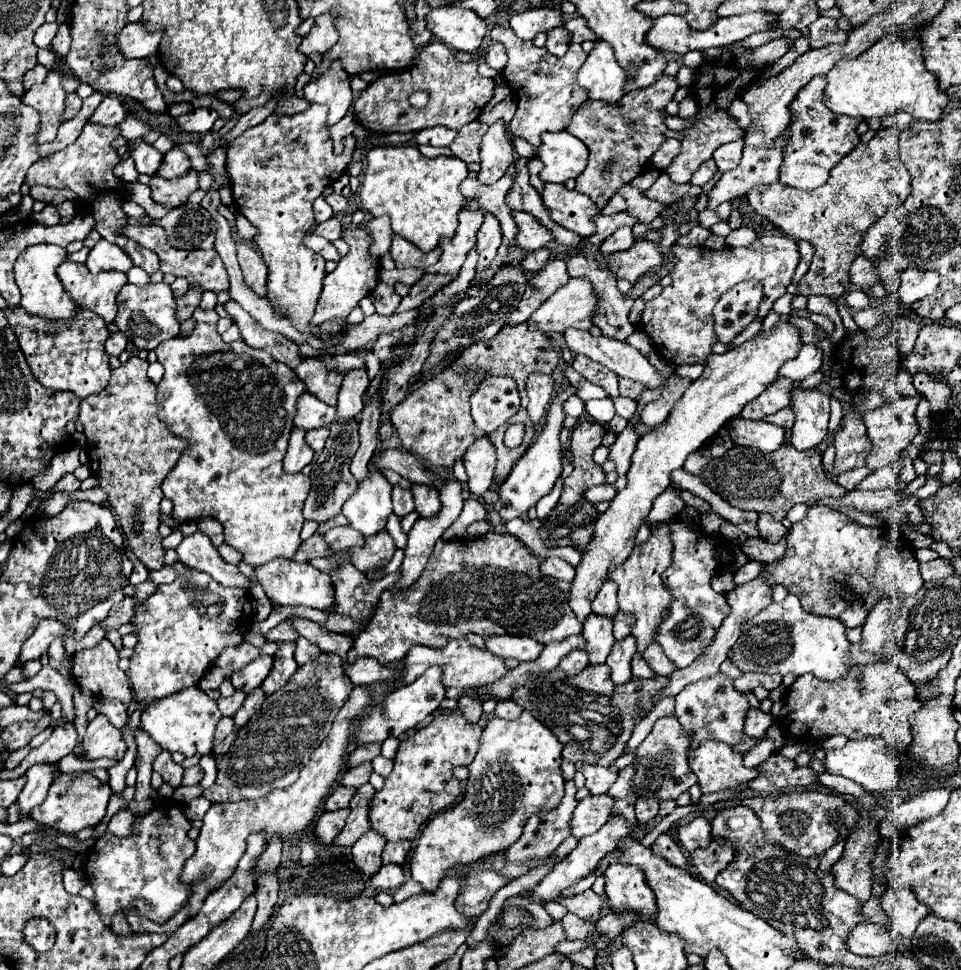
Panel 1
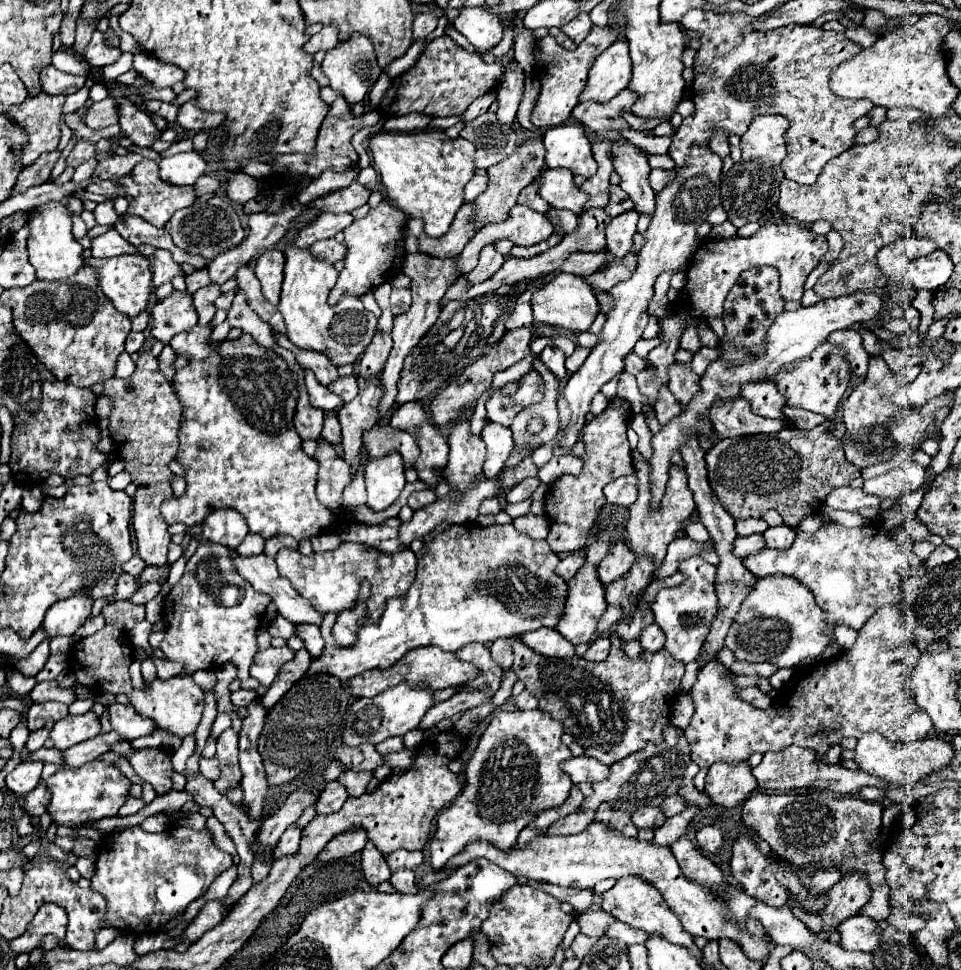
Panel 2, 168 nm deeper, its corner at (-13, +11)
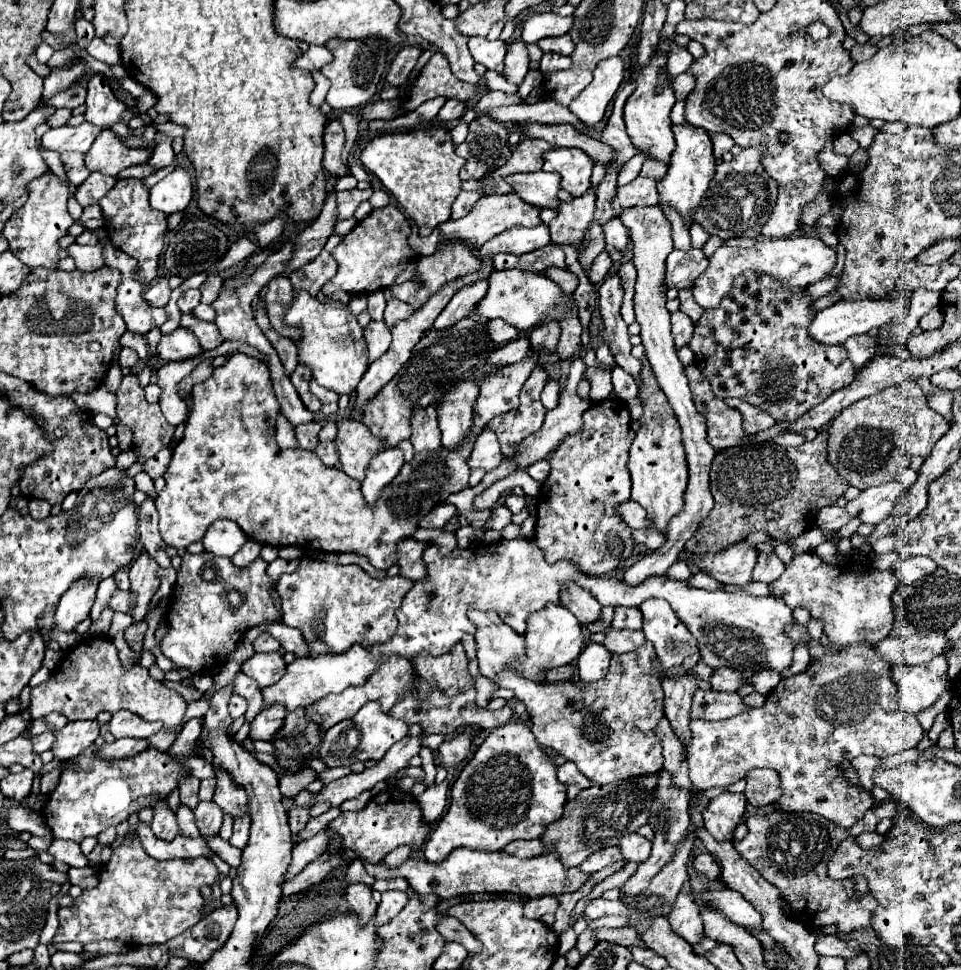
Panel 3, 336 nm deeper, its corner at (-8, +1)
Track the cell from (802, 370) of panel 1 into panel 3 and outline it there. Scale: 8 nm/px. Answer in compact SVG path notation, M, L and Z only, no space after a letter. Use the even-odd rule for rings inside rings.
M855 335L851 339L847 339L843 343L849 351L849 359L853 361L855 367L861 367L863 363L867 363L875 353L877 353L877 339L871 337L871 335Z

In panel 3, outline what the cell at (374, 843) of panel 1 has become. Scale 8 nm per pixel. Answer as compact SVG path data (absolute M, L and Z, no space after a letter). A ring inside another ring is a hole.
M355 883L347 887L347 915L355 915L359 923L367 923L377 909L377 903L371 897L371 887L363 883Z

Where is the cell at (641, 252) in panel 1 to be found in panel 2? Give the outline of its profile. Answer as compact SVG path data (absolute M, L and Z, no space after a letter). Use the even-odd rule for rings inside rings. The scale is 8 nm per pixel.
M628 251L628 255L614 257L602 269L598 269L598 271L584 277L584 279L592 285L592 289L610 291L614 285L630 279L634 275L634 271L636 271L636 265L638 265L638 253L636 251Z

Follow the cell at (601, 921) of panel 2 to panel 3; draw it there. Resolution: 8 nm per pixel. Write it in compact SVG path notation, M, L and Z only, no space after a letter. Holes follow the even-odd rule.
M623 927L623 929L599 929L597 931L599 941L613 941L625 947L645 947L645 943L641 941L641 931L633 929L633 927Z

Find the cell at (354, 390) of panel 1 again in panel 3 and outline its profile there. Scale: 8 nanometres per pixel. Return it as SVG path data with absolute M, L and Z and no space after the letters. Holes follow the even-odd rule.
M371 321L365 327L365 341L369 345L369 359L379 359L391 345L391 331L383 321Z

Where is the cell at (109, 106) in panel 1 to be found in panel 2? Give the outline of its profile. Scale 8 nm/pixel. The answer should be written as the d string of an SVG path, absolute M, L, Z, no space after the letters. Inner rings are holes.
M108 95L104 101L94 103L88 109L88 115L84 117L84 123L90 129L102 129L102 127L108 127L108 125L116 125L118 123L118 115L120 115L120 111L118 111L116 97Z

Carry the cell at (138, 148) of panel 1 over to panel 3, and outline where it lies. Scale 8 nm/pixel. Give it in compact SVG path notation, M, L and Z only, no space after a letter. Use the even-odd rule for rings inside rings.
M91 75L87 81L87 101L85 101L85 121L107 127L121 121L121 113L127 109L111 91L107 77Z

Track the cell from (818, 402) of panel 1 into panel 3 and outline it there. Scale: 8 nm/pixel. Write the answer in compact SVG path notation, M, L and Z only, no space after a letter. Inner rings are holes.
M747 271L747 275L739 275L735 279L731 291L721 299L715 311L705 311L701 319L695 323L695 333L689 343L691 351L695 353L695 367L705 375L711 383L711 389L717 399L739 397L753 407L761 407L767 411L775 421L795 421L811 407L825 401L837 389L847 387L855 379L853 363L847 355L843 345L821 345L815 343L807 335L807 325L815 319L813 299L807 291L787 291L779 279L755 271ZM783 365L787 377L775 379L771 367Z

